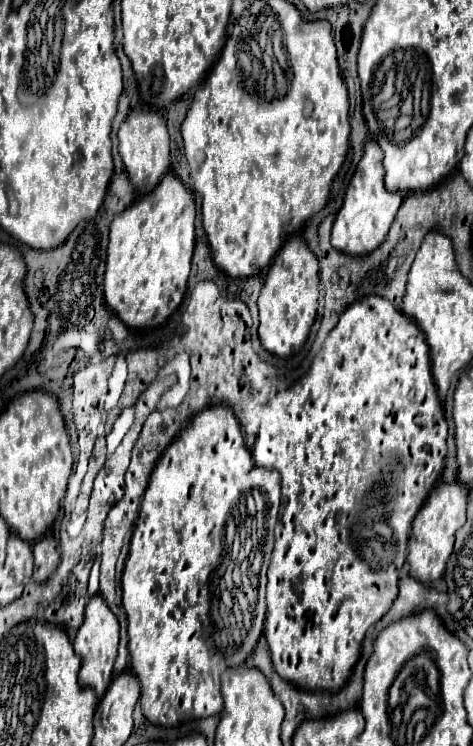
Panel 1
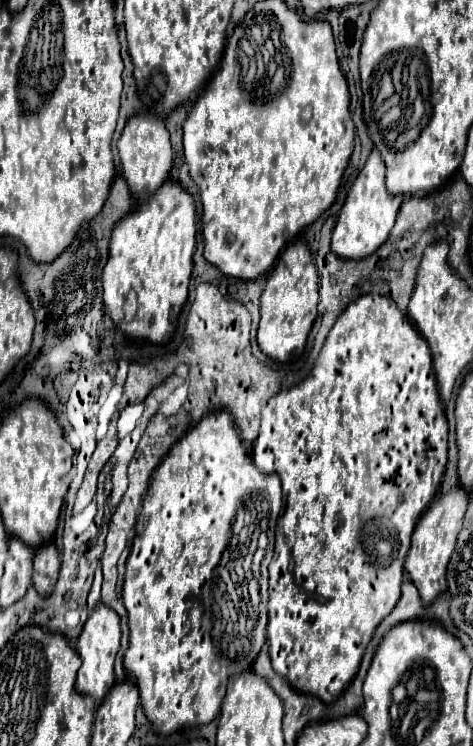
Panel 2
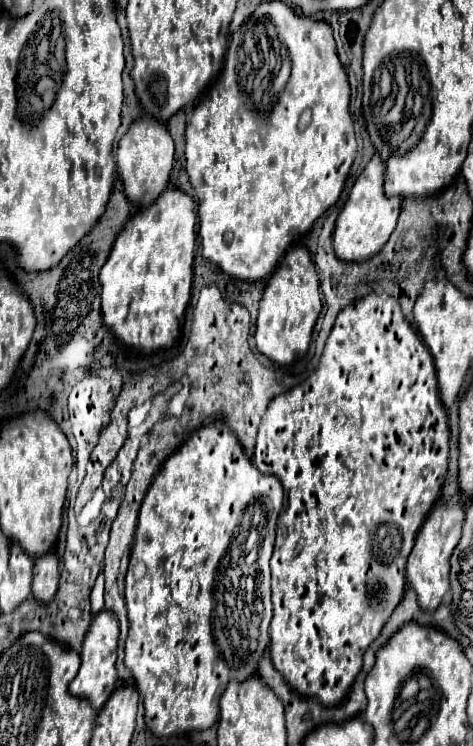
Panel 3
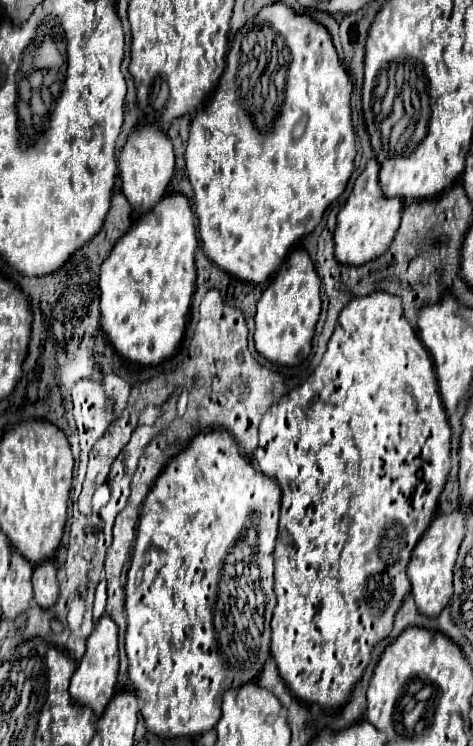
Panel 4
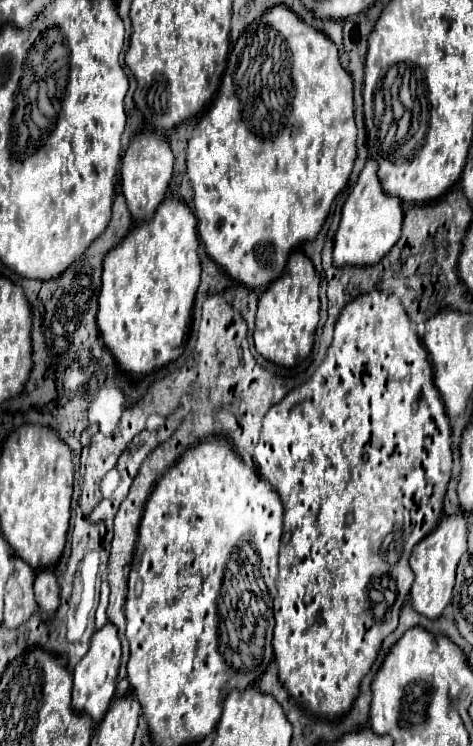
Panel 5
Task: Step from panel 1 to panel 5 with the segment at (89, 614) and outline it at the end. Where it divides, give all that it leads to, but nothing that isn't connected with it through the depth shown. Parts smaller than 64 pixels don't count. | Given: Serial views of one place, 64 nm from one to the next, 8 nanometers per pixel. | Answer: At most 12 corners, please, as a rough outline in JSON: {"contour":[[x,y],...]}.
{"contour":[[96,630],[72,672],[72,708],[94,726],[114,700],[122,646]]}

